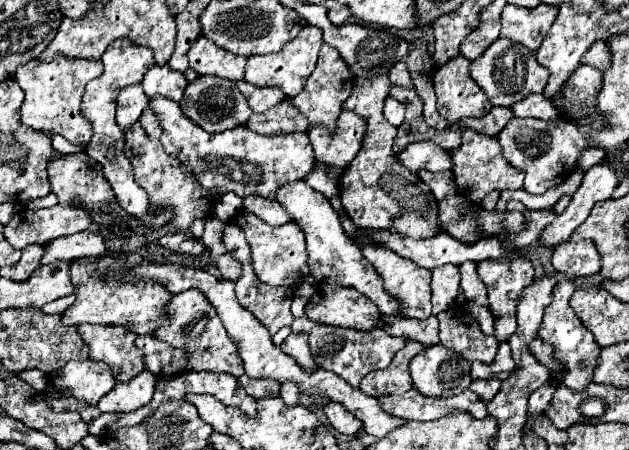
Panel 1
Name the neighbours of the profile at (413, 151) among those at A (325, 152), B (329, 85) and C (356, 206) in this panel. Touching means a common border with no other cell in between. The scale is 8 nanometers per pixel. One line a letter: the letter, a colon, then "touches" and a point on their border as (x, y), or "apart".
A: apart
B: apart
C: touches (405, 166)

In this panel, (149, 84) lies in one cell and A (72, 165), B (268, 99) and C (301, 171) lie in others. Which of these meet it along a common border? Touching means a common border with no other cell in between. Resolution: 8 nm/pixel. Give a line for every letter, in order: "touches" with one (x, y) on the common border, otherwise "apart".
A: apart
B: apart
C: touches (165, 97)

